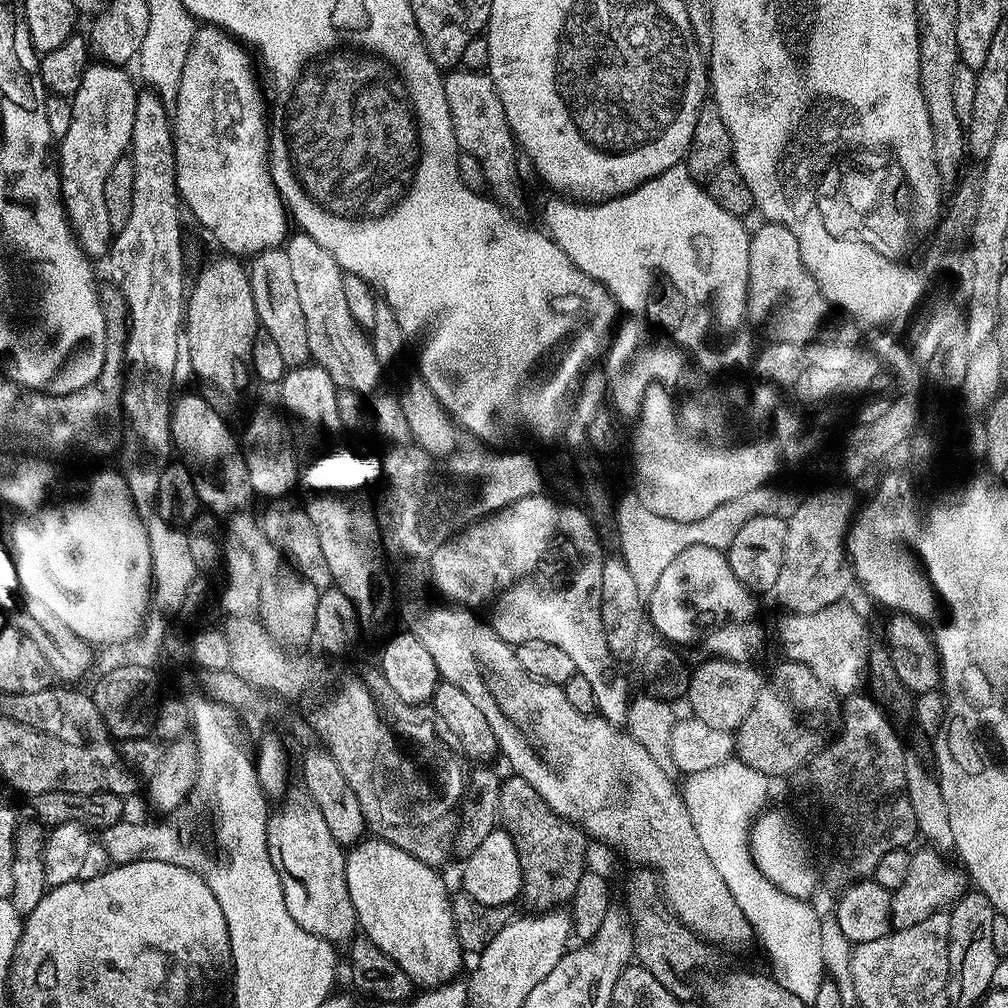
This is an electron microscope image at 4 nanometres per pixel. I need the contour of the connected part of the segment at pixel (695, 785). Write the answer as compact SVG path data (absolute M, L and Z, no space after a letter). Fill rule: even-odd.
M731 759L708 770L687 773L685 784L682 784L682 795L686 802L686 810L698 830L698 838L706 846L706 854L714 862L716 869L728 884L728 888L736 895L738 906L750 923L755 935L764 941L764 948L772 955L776 968L780 973L779 982L783 988L790 990L798 998L802 998L805 1006L810 1006L814 998L818 998L818 990L826 978L824 972L824 932L820 929L820 916L807 903L807 899L792 896L783 888L772 883L765 873L761 872L750 847L750 837L758 817L765 811L768 804L769 777L758 770L746 766L741 760Z

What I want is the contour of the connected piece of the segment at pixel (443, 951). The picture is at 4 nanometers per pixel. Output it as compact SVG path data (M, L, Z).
M377 838L365 839L362 843L353 847L347 853L344 861L344 873L346 874L346 886L350 890L350 902L354 902L354 910L359 927L362 929L363 935L372 941L374 946L378 946L383 952L394 962L398 962L398 966L402 966L402 970L412 979L413 985L419 986L424 990L433 990L443 988L455 981L456 976L460 972L460 956L462 957L462 949L458 938L456 937L456 927L452 921L452 902L450 899L450 891L444 885L444 880L437 869L424 865L418 858L412 857L406 850L399 849L398 846L392 845L390 842Z

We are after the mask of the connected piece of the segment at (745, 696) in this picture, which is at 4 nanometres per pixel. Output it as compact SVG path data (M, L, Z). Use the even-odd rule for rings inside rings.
M723 658L704 659L708 660L691 669L686 703L692 707L691 715L706 722L706 726L714 726L714 730L732 732L742 722L742 718L754 704L754 698L760 693L762 676L759 676L749 663L739 664L737 660Z

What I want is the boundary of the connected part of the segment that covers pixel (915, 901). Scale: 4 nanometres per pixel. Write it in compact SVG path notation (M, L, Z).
M945 824L940 831L920 832L922 844L913 851L909 875L903 886L892 898L892 923L896 928L909 928L918 921L924 921L933 913L943 911L956 903L967 891L967 871L954 860L948 860L948 854L955 849L953 832Z

